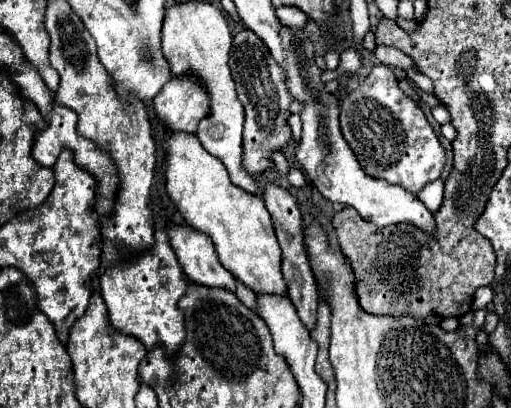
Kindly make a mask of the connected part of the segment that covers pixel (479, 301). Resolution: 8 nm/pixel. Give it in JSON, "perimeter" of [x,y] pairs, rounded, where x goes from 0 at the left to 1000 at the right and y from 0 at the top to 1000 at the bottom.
{"perimeter":[[[947,701],[935,706],[928,718],[928,755],[935,760],[935,755],[947,755],[951,745],[959,745],[963,740],[963,706],[957,701]]]}

